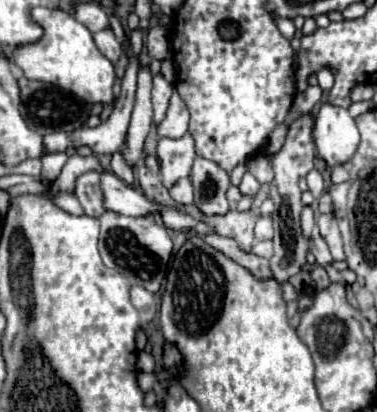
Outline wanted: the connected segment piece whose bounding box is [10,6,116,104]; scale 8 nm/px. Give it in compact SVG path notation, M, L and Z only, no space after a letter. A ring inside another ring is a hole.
M32 8L32 20L44 30L42 38L32 44L20 44L12 48L10 60L24 72L30 80L40 80L64 88L86 102L112 102L114 86L114 64L102 56L92 40L92 32L80 24L70 12L62 8Z

